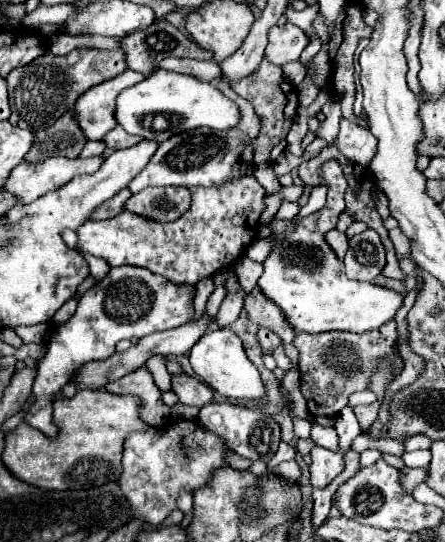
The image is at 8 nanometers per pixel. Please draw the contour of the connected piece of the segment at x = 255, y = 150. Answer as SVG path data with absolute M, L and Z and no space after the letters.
M265 58L261 62L261 66L253 74L249 74L249 76L237 80L237 82L231 82L231 88L241 98L251 102L251 106L255 108L255 114L261 120L261 132L259 132L257 140L251 142L243 150L241 160L245 160L245 164L249 164L249 166L273 164L285 152L285 148L287 148L285 136L287 136L287 132L291 128L293 116L295 116L295 110L297 110L297 88L283 78L281 66L275 66L269 60L265 60Z

